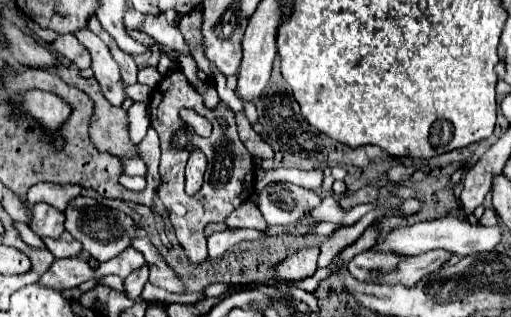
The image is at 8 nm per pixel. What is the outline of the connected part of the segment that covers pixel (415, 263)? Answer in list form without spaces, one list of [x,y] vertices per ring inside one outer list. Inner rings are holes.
[[[430,250],[418,256],[410,256],[408,260],[402,262],[402,266],[394,272],[388,274],[380,274],[378,276],[378,284],[406,284],[406,286],[414,286],[420,278],[436,272],[438,268],[446,266],[452,260],[452,252],[448,250]]]

